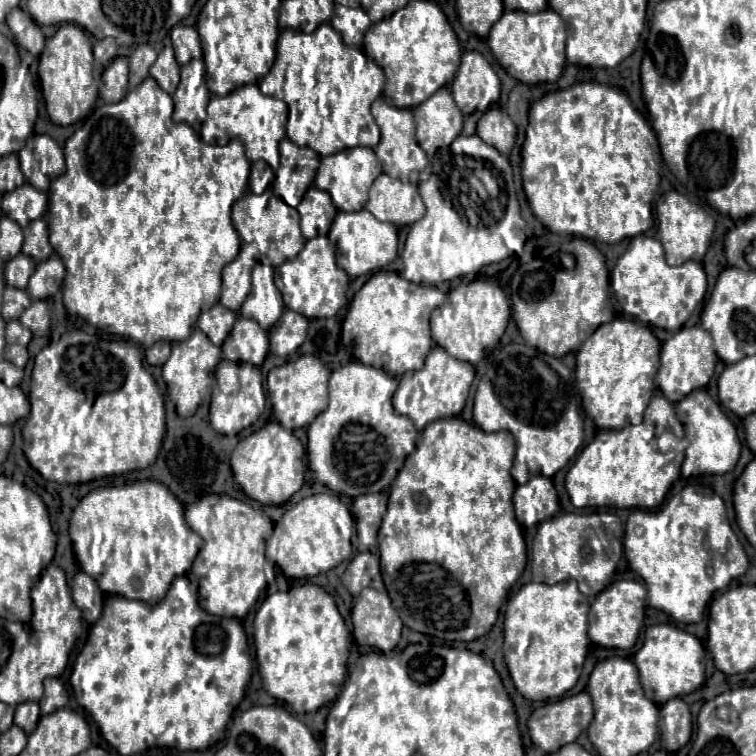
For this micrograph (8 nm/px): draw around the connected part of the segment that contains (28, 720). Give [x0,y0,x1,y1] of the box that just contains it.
[14,701,40,735]

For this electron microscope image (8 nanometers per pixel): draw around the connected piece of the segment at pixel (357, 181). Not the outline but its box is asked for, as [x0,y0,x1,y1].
[316,147,382,211]

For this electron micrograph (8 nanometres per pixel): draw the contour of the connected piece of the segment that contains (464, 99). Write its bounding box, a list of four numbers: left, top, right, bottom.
[452,51,500,117]

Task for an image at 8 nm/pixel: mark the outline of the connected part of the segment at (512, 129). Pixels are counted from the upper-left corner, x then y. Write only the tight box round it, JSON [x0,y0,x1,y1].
[476,109,516,155]

